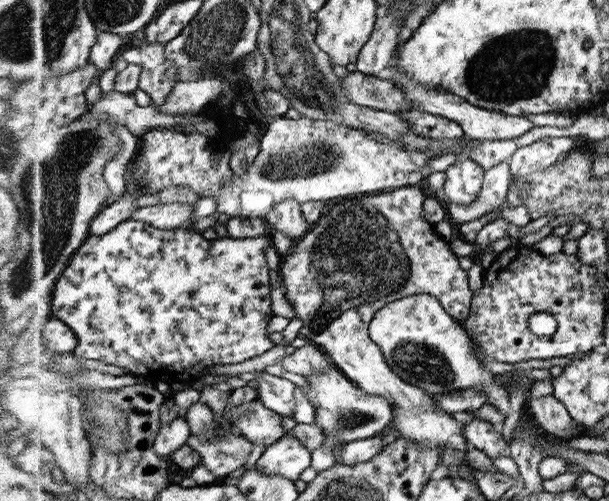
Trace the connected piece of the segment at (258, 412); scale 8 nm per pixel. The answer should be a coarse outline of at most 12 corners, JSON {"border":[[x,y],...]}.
{"border":[[260,400],[229,410],[257,445],[286,433],[282,415]]}

